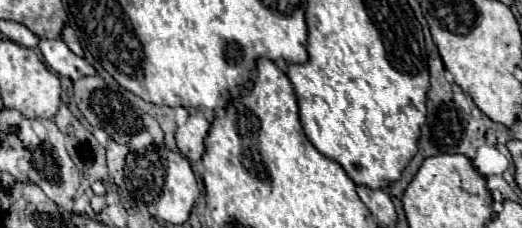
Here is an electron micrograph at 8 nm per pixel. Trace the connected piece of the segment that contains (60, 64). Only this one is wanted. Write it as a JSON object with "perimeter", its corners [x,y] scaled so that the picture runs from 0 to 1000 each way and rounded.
{"perimeter":[[[77,175],[73,202],[84,237],[88,281],[115,333],[149,351],[149,342],[184,325],[184,307],[161,254],[146,246],[119,175]]]}

